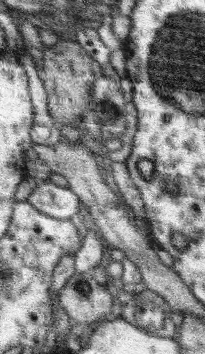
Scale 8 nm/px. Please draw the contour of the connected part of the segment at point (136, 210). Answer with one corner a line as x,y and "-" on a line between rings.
113,161
112,167
111,172
114,174
114,180
118,186
117,190
119,190
122,195
122,200
124,200
125,204
130,208
132,216
136,216
141,222
144,222
144,226
147,228
146,232
151,234
144,211
144,202
140,196
139,189
130,177
126,165

